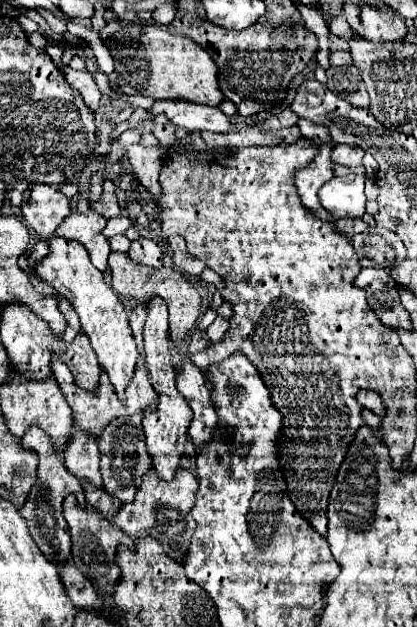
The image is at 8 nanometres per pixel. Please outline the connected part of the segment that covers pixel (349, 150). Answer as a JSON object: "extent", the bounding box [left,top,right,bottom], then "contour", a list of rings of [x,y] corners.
{"extent":[332,144,364,168],"contour":[[[338,144],[332,150],[332,162],[340,164],[340,166],[348,166],[348,168],[362,166],[362,156],[364,156],[364,150],[358,148],[358,146]]]}

